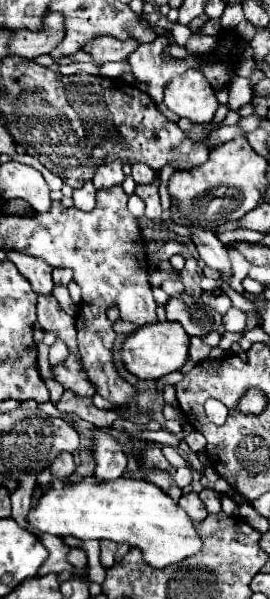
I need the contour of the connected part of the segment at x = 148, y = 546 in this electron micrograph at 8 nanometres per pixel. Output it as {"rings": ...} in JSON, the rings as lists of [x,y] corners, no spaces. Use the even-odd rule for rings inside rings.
{"rings":[[[94,477],[84,479],[82,483],[68,485],[62,479],[56,479],[54,485],[44,489],[38,507],[30,509],[28,515],[30,527],[52,533],[58,537],[74,535],[78,539],[110,539],[116,543],[126,543],[130,547],[136,547],[142,551],[142,561],[154,569],[164,569],[172,563],[178,563],[186,557],[192,557],[202,549],[202,539],[192,523],[192,519],[186,515],[186,511],[174,503],[160,487],[156,487],[150,481],[144,479],[118,479],[114,483],[94,483]]]}

